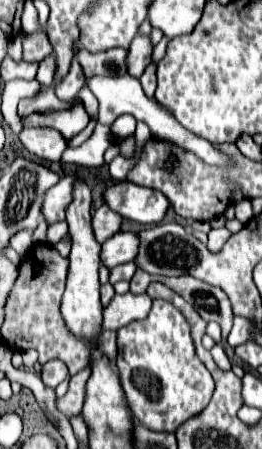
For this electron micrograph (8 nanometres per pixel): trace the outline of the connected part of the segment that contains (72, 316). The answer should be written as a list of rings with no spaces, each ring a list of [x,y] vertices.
[[[77,179],[73,185],[73,199],[69,207],[65,209],[73,247],[69,255],[71,263],[69,263],[69,277],[67,277],[67,289],[65,289],[63,303],[61,303],[61,313],[63,313],[67,327],[73,333],[81,337],[89,337],[91,345],[95,345],[95,337],[101,333],[101,319],[103,319],[103,307],[99,301],[99,275],[97,275],[97,269],[101,265],[99,261],[101,245],[95,241],[95,235],[91,229],[89,207],[91,207],[91,187],[83,179]]]

